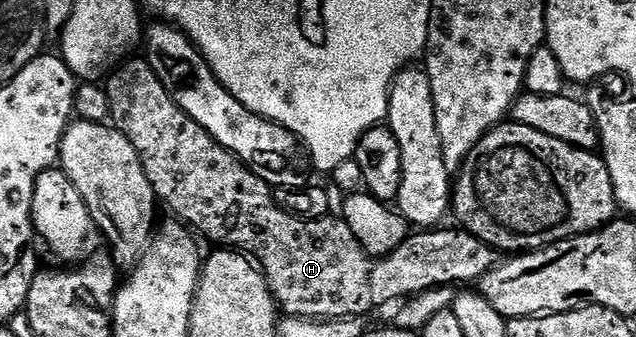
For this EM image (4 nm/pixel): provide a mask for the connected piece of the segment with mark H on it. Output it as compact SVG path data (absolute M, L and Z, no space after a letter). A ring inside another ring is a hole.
M133 58L125 59L123 63L107 77L106 91L110 98L110 110L112 111L110 120L116 129L132 143L134 150L138 150L138 158L142 162L142 170L146 170L146 178L150 178L150 186L154 190L157 201L159 201L163 207L165 204L165 206L176 215L173 217L179 218L189 229L195 230L197 233L200 231L210 243L216 244L212 246L227 246L229 249L243 250L247 253L258 265L260 271L263 272L264 279L268 281L268 289L272 291L272 297L276 299L279 311L283 313L283 315L285 312L285 317L302 316L306 320L346 320L349 318L364 318L367 317L367 312L372 312L375 308L380 308L383 304L388 304L391 300L398 299L399 296L411 298L419 296L422 292L429 292L430 289L439 288L441 286L475 285L489 270L491 270L491 268L496 267L498 263L497 249L490 247L486 242L479 240L477 236L472 236L469 232L463 231L456 226L453 226L453 228L444 228L445 226L440 226L435 230L417 231L415 234L409 235L408 239L403 240L389 256L377 258L364 253L362 246L354 238L350 226L342 218L336 218L336 220L328 220L329 218L297 218L293 213L281 207L281 205L280 209L279 206L276 205L275 198L272 197L273 189L268 183L254 175L233 152L226 150L214 138L210 138L210 134L206 134L206 130L202 130L202 126L198 126L198 122L194 122L194 118L187 116L187 114L177 106L174 102L174 98L162 86L158 74L154 74L154 70L148 64L147 59L132 59Z

